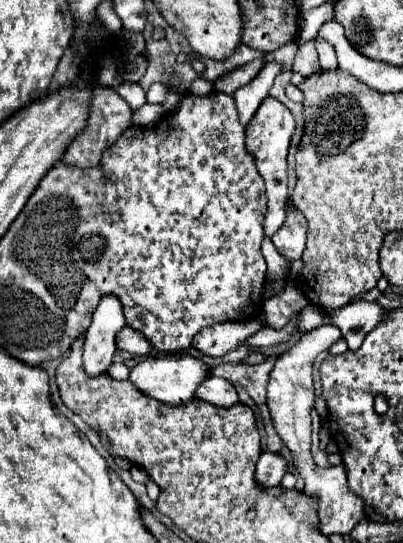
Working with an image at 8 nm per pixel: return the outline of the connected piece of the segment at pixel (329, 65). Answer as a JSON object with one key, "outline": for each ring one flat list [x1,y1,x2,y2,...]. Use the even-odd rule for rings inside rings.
{"outline":[[316,38,316,48,318,48,318,56,320,56,320,68,322,70,336,70,338,62,336,62,336,52,334,52,332,44]]}

